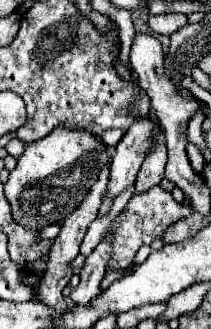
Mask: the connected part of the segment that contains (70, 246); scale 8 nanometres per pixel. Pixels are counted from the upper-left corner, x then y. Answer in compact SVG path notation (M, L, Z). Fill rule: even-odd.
M103 165L103 169L99 171L99 179L97 183L91 187L91 191L87 193L87 197L83 199L83 203L75 209L75 213L71 213L71 217L65 219L63 227L61 227L61 233L57 235L57 239L53 241L53 247L49 251L49 265L47 265L47 273L43 275L41 279L41 289L39 289L39 301L59 313L63 313L67 309L65 305L65 299L63 299L63 289L69 285L69 279L73 275L73 269L71 269L71 261L79 255L79 245L85 237L85 231L89 227L91 221L95 221L97 217L97 211L101 207L101 201L103 201L103 195L107 191L107 183L109 183L109 165Z

